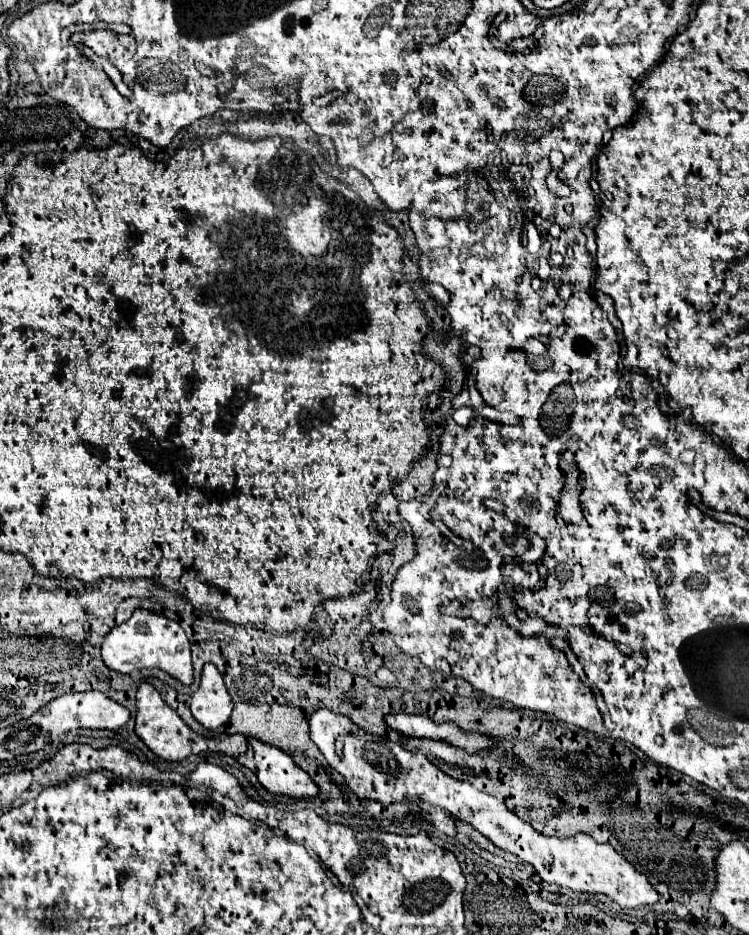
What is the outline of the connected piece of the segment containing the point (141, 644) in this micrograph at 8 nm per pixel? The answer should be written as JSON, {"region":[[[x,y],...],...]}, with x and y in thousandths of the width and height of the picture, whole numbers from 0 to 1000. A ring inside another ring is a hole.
{"region":[[[194,650],[180,652],[170,665],[148,672],[148,676],[138,684],[135,699],[138,708],[148,717],[162,721],[172,721],[178,717],[191,717],[191,714],[212,714],[244,732],[258,732],[252,682],[247,680],[244,672],[234,663],[226,663],[223,659],[207,657]]]}

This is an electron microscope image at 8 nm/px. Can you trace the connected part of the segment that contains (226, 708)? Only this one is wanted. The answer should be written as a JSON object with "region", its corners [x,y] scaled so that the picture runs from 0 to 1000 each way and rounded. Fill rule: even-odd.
{"region":[[[274,710],[268,719],[268,734],[255,744],[255,761],[260,770],[276,779],[287,781],[306,772],[311,759],[311,749],[298,732],[298,723],[284,710]]]}

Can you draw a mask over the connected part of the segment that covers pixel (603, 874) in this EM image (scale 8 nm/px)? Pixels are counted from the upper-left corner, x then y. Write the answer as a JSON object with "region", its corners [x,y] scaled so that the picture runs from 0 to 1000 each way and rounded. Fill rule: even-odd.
{"region":[[[439,757],[421,759],[413,768],[413,776],[415,791],[423,796],[439,819],[461,832],[463,841],[479,853],[495,853],[509,860],[546,858],[549,853],[570,856],[602,868],[613,877],[632,881],[664,907],[677,909],[693,916],[698,922],[709,924],[733,945],[762,950],[768,954],[808,956],[829,971],[853,971],[858,967],[872,967],[880,963],[880,956],[864,943],[864,939],[813,903],[800,903],[784,892],[768,892],[762,896],[725,894],[722,890],[693,877],[685,868],[680,868],[677,862],[664,853],[640,847],[626,836],[607,834],[605,830],[578,819],[567,806],[546,804],[527,794],[493,785],[474,776],[469,768],[455,766]]]}

